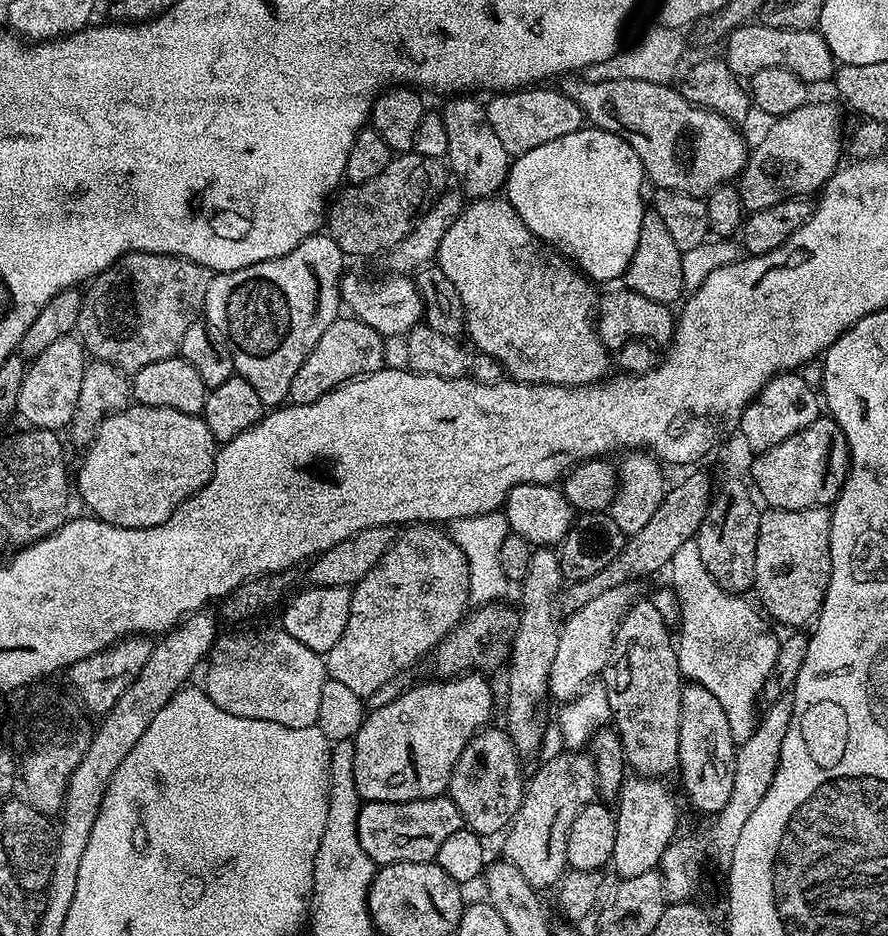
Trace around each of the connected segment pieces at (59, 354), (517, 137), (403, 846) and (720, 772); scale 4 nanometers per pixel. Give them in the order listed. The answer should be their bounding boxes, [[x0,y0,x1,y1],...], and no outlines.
[[16,334,86,429],[486,86,586,158],[358,794,463,866],[678,682,737,814]]

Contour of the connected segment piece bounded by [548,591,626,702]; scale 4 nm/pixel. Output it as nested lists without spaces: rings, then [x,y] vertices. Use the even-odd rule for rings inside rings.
[[[601,591],[592,597],[593,600],[581,612],[572,612],[565,620],[563,617],[558,628],[558,650],[552,663],[552,677],[548,679],[548,691],[551,698],[559,702],[567,702],[579,696],[607,669],[620,617],[626,611],[626,604],[616,600],[618,596],[615,591]]]

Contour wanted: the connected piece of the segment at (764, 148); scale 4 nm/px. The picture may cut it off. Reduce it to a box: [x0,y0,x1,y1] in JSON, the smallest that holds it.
[738,100,846,213]

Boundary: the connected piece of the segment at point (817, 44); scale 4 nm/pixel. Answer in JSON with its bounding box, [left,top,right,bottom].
[722,22,838,86]

